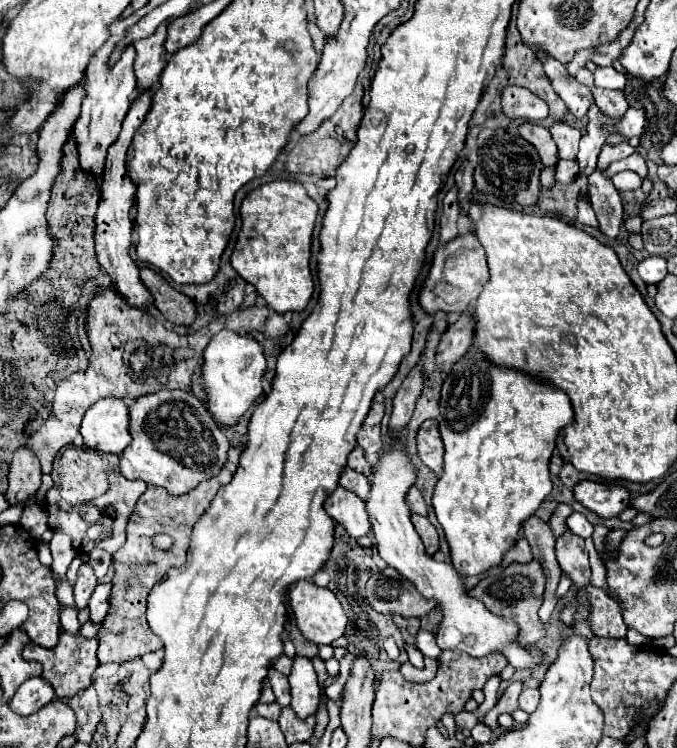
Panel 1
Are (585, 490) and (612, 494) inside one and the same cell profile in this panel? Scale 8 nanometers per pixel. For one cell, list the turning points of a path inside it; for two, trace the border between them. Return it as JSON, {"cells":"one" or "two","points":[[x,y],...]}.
{"cells":"one","points":[[593,504],[610,507]]}

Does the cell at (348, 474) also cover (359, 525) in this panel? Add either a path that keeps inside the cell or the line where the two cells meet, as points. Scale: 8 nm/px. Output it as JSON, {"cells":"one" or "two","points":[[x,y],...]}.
{"cells":"two","points":[[339,485],[345,488],[345,490],[354,492],[361,500],[365,501]]}

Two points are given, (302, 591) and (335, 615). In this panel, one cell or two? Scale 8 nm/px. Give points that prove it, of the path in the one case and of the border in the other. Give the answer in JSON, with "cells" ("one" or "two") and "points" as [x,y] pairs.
{"cells":"one","points":[[314,608]]}

